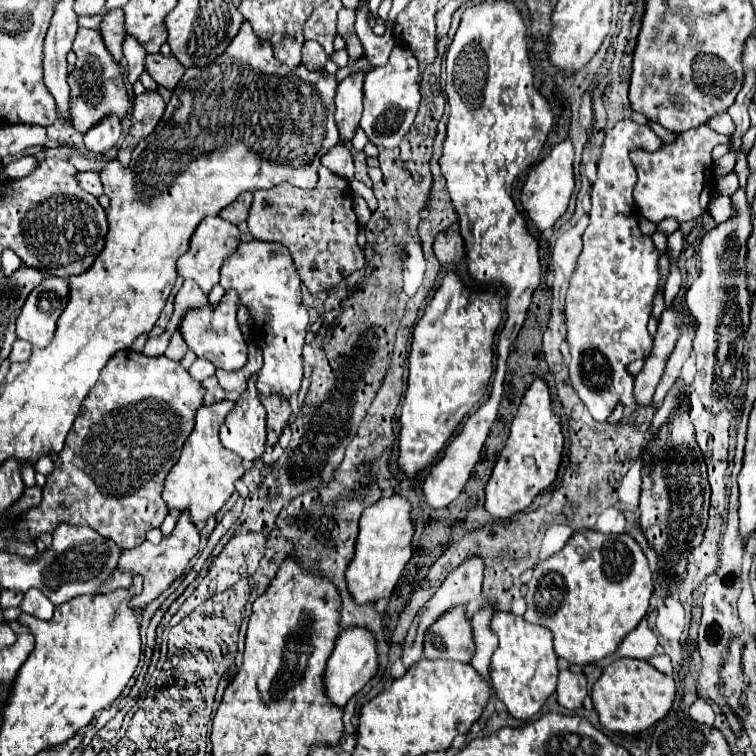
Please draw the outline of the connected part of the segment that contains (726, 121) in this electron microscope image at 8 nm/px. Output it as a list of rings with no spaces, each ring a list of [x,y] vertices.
[[[720,114],[718,118],[710,118],[708,124],[710,124],[710,128],[714,128],[714,130],[726,134],[726,136],[730,136],[734,132],[734,124],[732,124],[728,114]]]

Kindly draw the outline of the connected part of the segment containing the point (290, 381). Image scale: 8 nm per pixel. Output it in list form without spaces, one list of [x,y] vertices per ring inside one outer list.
[[[242,242],[234,256],[230,256],[222,266],[220,286],[224,290],[236,290],[240,304],[248,308],[248,314],[254,320],[258,344],[264,356],[264,366],[258,372],[256,382],[258,392],[276,392],[290,398],[298,392],[302,382],[302,346],[308,330],[308,312],[302,306],[300,278],[290,252],[280,242]]]

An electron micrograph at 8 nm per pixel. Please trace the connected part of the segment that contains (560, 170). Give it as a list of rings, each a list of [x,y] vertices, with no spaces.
[[[570,140],[560,142],[542,162],[534,164],[528,172],[526,184],[522,186],[520,204],[526,210],[538,232],[544,232],[556,224],[556,220],[566,212],[570,196],[574,192],[574,148]]]

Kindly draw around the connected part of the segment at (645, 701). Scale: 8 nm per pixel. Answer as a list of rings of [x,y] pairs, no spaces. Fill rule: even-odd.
[[[616,658],[604,668],[602,676],[594,684],[592,700],[604,728],[612,732],[636,734],[668,714],[674,702],[674,680],[672,676],[656,670],[648,660]]]

